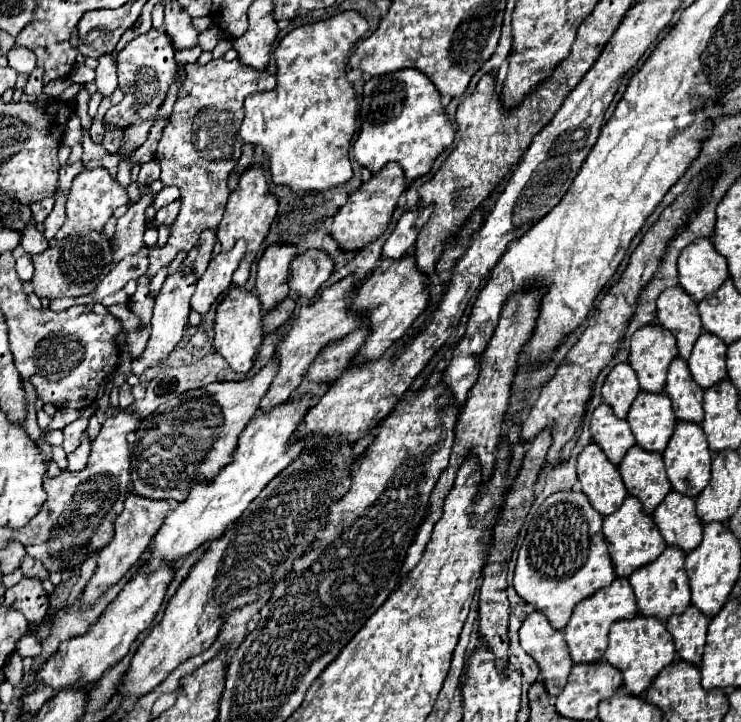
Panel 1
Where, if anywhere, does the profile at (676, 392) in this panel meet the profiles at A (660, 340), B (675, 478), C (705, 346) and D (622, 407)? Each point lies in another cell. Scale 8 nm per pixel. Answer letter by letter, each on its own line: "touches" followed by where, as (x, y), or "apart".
A: touches (667, 371)
B: touches (688, 420)
C: touches (692, 376)
D: apart

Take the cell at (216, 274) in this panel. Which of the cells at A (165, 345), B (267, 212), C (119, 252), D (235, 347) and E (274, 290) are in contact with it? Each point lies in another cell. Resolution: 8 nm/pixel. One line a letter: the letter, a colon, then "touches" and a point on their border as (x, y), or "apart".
A: touches (192, 294)
B: touches (239, 261)
C: apart
D: touches (224, 294)
E: apart

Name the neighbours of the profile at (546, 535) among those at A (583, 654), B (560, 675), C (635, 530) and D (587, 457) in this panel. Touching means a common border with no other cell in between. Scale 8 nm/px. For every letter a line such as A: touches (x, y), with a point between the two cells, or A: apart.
A: touches (586, 598)
B: touches (548, 620)
C: touches (607, 547)
D: touches (591, 503)

